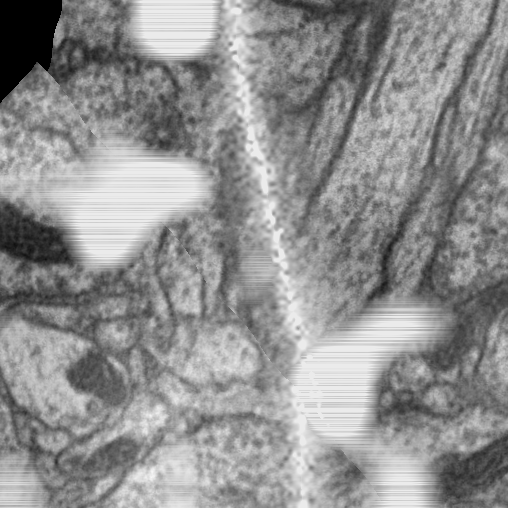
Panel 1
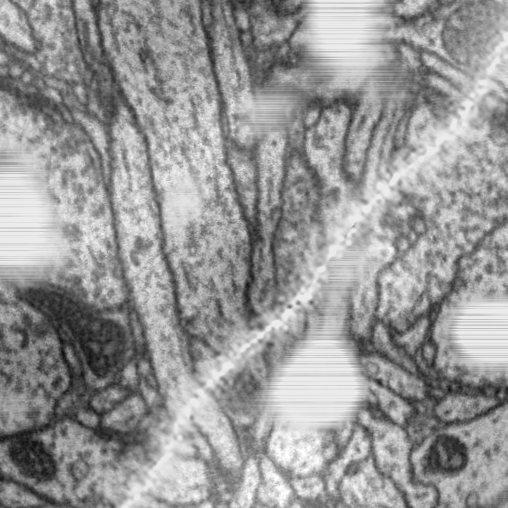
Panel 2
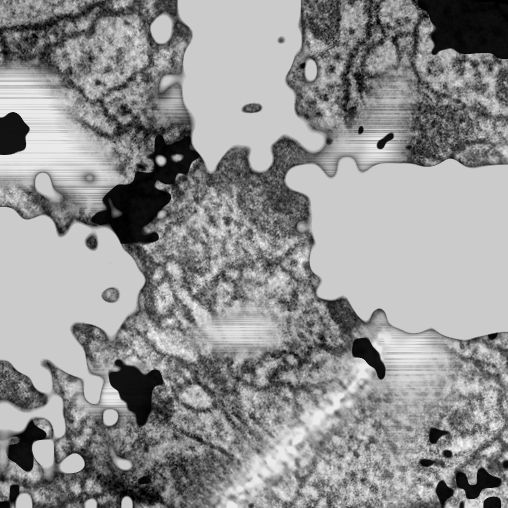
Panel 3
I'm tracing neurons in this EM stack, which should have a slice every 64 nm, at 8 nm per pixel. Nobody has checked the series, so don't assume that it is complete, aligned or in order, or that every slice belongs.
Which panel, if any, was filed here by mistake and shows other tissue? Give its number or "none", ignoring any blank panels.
3

